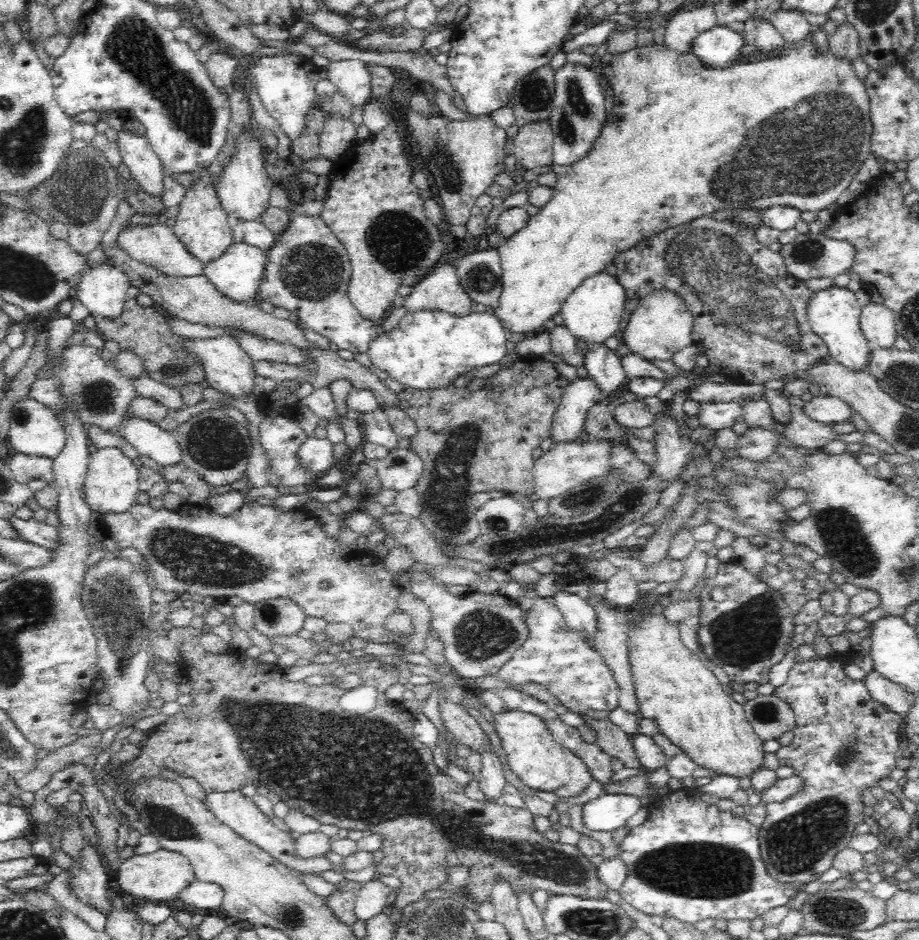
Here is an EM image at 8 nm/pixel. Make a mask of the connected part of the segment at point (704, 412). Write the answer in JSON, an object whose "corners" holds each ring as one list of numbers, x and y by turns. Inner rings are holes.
{"corners":[[738,401,701,402,699,409,700,426,715,431,732,427,738,417,744,416]]}

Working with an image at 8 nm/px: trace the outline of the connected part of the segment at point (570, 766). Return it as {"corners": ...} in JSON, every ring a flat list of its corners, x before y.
{"corners":[[520,710,502,711,493,715,493,726,501,740,502,749,506,752,512,771,518,775,522,784,534,790,554,792,562,798,574,798,590,786,593,777,587,766,553,739,546,721]]}

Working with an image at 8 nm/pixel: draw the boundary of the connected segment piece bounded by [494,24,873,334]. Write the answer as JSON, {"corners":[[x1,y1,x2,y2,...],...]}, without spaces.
{"corners":[[816,24,810,25,809,35,805,38,805,41,800,42,786,42,784,43,783,51,779,57,774,55,773,57,768,57,768,55,762,53,762,51,757,50,753,56,756,57,754,62,745,62,745,57,740,54,740,58,738,58,738,63,734,63,731,67,725,69,715,69,709,65,703,63,703,60,700,60,695,54,690,53,678,53,668,48,664,43,663,44,653,44,640,46,638,45,636,48,632,48,632,50,620,53,620,54,612,54,610,52,601,56,601,65,599,70,601,74,604,74,604,78,609,82,612,88,612,96,615,98,614,106,610,113,608,113,607,122,604,125,604,128,600,130,600,138,596,140,595,147,592,150,588,151,588,155,584,156,582,160,580,160,576,164,572,164,571,167,561,167,558,164,552,164,552,169,554,173,556,173,558,177,558,183,554,186,552,198,546,202,546,206,544,208,540,208,540,211,536,216,532,216,530,220,528,220,528,225,524,226,522,230,516,232,515,235,512,235,510,238,507,238,500,242,497,249,501,258,501,266,503,272,501,274,501,285,502,290,500,294,500,300,498,301,497,307,495,308,494,314,496,318,500,319,500,323,504,327,504,330,512,330,512,332,540,332,544,327,544,322,546,320,552,319,554,314,558,312,563,306,563,302,568,298,568,295,571,295,574,290,578,286,580,286,581,282,585,280,586,277,590,277,595,275,596,273,603,272,608,266,608,264,612,263,613,257,616,256,618,252,621,252,622,249,632,248,633,245,638,244,640,240,645,237,651,237,656,233,662,232,666,228,672,228,674,225,680,225,688,223,689,221,701,218,712,216,712,214,719,210,744,210,746,208,752,208,759,210,760,212,765,209,771,207,792,207,796,208,797,211,803,212,819,212,821,210,826,209,827,206,837,203,837,200,846,192,849,188,851,182,856,177,856,174,860,171,860,166,867,160,868,156,871,153,871,140,873,134,873,124,871,119,871,112,869,110,869,96,866,90,865,82,862,82,860,78,856,75,854,71,854,65,852,62,848,61,848,59,844,59,844,57,836,57,836,55,832,55,830,51,826,51,823,55,818,54,818,50,816,49,816,41,812,39,812,35,821,29,821,26]]}

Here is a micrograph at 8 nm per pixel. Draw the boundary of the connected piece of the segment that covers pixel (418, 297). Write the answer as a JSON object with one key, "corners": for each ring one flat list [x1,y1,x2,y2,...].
{"corners":[[440,262,404,297,403,306,407,312,420,312,427,309,440,310,454,316,470,314,472,299,464,292,457,274,457,267]]}

